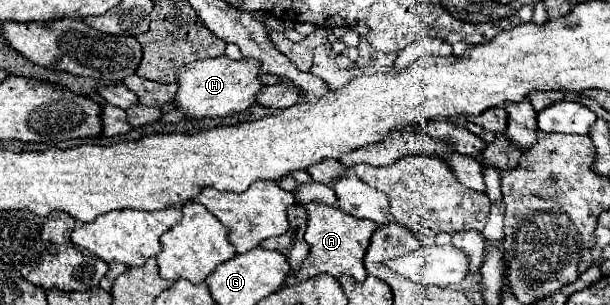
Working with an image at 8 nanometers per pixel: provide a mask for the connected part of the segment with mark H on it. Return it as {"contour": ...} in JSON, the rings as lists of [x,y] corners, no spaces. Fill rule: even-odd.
{"contour":[[[225,55],[213,59],[199,59],[177,71],[179,89],[171,103],[177,111],[181,111],[185,117],[191,119],[227,117],[231,113],[241,113],[255,103],[255,95],[263,87],[257,77],[259,77],[259,63],[251,59],[233,61]]]}

